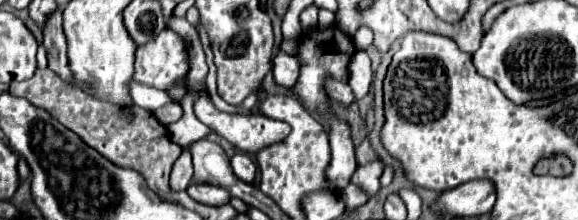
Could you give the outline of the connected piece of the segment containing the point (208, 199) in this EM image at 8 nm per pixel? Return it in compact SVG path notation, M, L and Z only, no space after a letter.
M192 184L190 186L190 196L197 202L202 204L226 204L228 202L228 192L218 188L218 186L210 186L210 184Z

